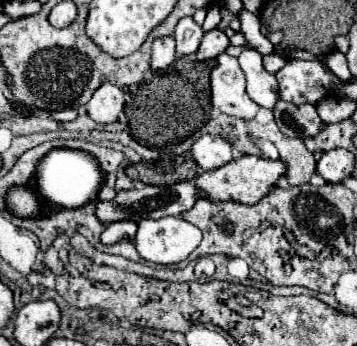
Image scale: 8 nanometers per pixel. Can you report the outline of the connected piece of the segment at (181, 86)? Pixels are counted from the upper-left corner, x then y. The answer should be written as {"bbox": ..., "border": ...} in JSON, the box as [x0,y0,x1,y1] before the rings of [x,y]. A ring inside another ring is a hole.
{"bbox":[126,60,214,148],"border":[[[214,60],[210,62],[194,62],[192,66],[180,66],[180,70],[170,68],[162,72],[152,72],[148,80],[144,80],[132,100],[126,104],[126,116],[130,122],[130,134],[136,142],[150,148],[164,148],[166,144],[178,144],[198,132],[208,120],[210,104],[210,70],[214,68]]]}

